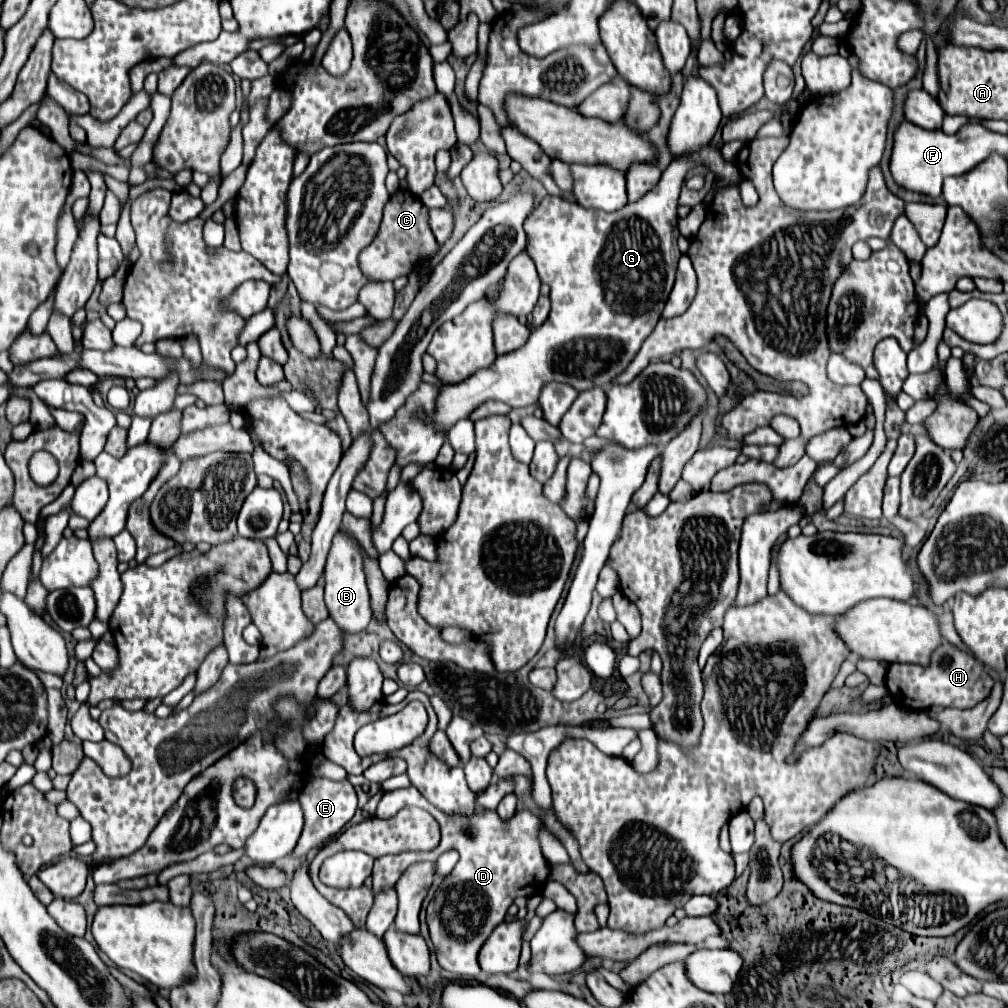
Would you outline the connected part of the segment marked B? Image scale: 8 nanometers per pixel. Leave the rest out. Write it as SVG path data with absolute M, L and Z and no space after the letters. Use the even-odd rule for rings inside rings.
M338 532L332 540L324 578L326 578L324 600L326 600L328 614L336 622L336 626L344 634L358 634L358 632L366 630L366 626L372 620L372 608L370 608L370 594L368 594L368 586L366 586L366 574L362 568L362 556L360 556L358 544L354 540L350 540L344 532Z

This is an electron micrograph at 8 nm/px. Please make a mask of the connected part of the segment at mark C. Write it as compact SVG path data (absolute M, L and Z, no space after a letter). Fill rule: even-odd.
M398 188L384 206L382 224L374 242L360 254L360 268L370 280L396 280L398 276L408 276L412 272L416 256L434 256L436 250L436 238L428 228L428 208L420 204L416 194L406 188Z

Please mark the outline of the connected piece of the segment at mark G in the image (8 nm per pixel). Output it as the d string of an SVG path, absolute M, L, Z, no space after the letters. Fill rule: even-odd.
M708 146L696 152L696 156L692 154L682 156L682 160L674 158L666 168L666 172L662 174L656 188L652 188L652 192L648 192L636 202L628 202L624 208L616 212L604 212L592 208L586 210L580 204L556 196L546 196L542 200L542 204L524 222L524 230L530 238L528 252L538 268L540 280L550 286L550 300L552 300L550 316L540 328L536 328L530 334L528 342L520 350L498 356L490 368L478 370L462 384L442 388L436 400L434 420L444 432L448 432L452 424L456 424L456 420L468 418L472 414L472 408L484 404L486 400L500 400L512 408L524 408L538 402L538 396L544 384L548 382L562 382L578 392L596 386L606 390L612 384L612 376L620 376L620 372L624 372L624 368L634 360L642 342L652 334L652 328L656 326L658 316L662 314L668 294L672 290L676 266L680 258L680 250L676 246L676 232L674 232L674 218L678 218L676 206L678 206L680 186L686 172L700 162L710 166L712 172L720 178L720 184L716 185L716 192L726 184L740 182L738 164L724 162L722 154L714 146Z

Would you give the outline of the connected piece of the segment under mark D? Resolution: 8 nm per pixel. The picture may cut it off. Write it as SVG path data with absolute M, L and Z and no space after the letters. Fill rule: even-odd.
M414 786L384 792L376 816L390 818L404 806L418 806L430 812L436 822L440 824L442 838L440 844L430 852L406 852L394 856L382 856L374 862L374 890L384 890L396 884L400 874L414 862L420 860L436 860L444 850L456 848L460 852L460 860L454 870L444 878L432 904L428 906L428 930L430 940L436 950L438 964L456 974L476 978L480 974L478 966L478 950L490 936L490 932L504 920L510 904L519 896L534 896L541 891L550 866L544 858L540 844L538 844L538 826L542 822L540 814L534 810L518 810L508 824L498 818L496 812L484 810L482 814L472 816L448 816L442 810L434 808ZM516 830L516 832L514 832Z

